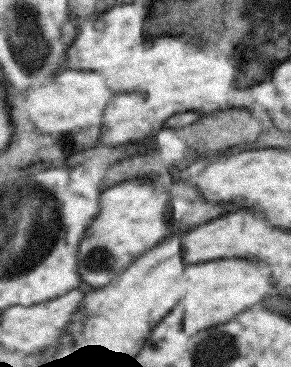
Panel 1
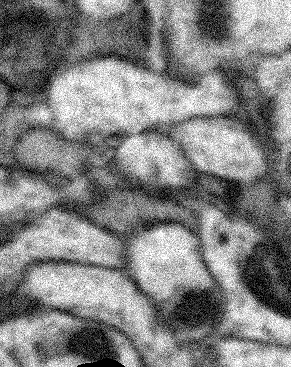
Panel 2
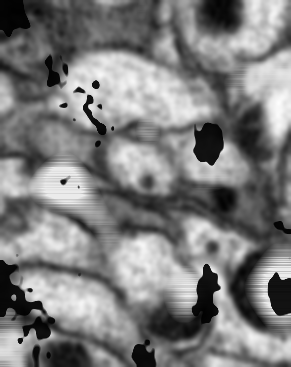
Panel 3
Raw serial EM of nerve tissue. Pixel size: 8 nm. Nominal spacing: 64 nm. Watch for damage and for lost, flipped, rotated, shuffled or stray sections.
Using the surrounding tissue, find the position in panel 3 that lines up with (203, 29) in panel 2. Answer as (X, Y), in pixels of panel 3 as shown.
(211, 14)

